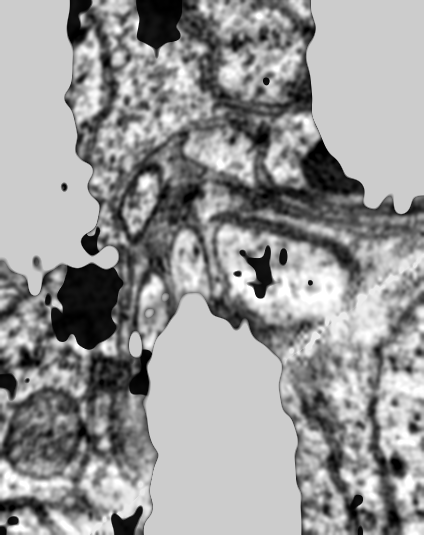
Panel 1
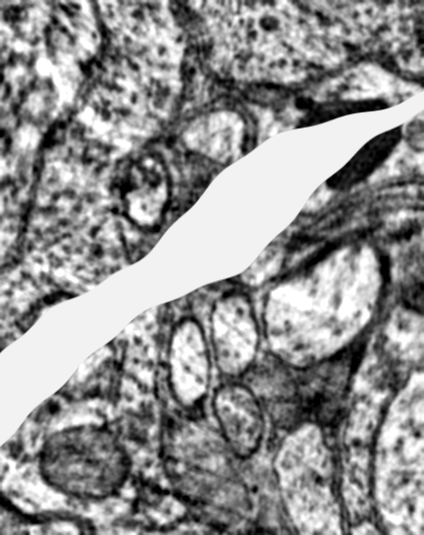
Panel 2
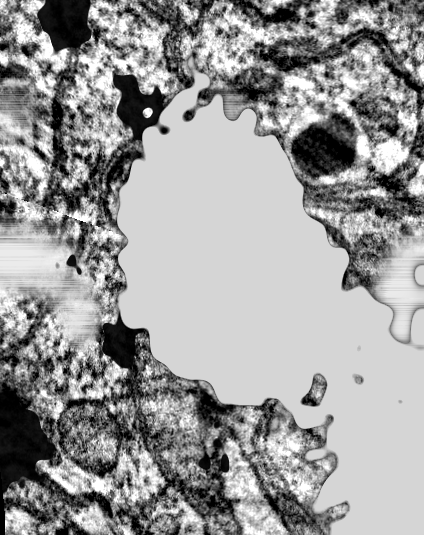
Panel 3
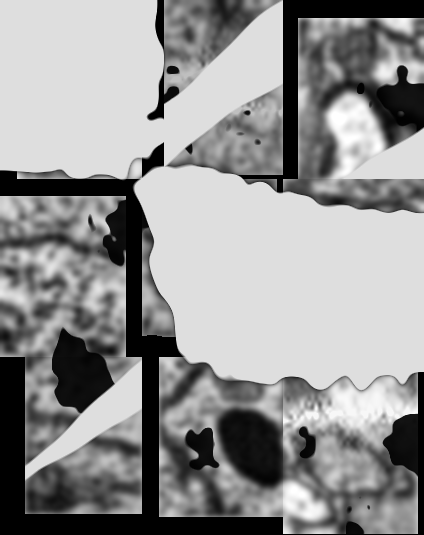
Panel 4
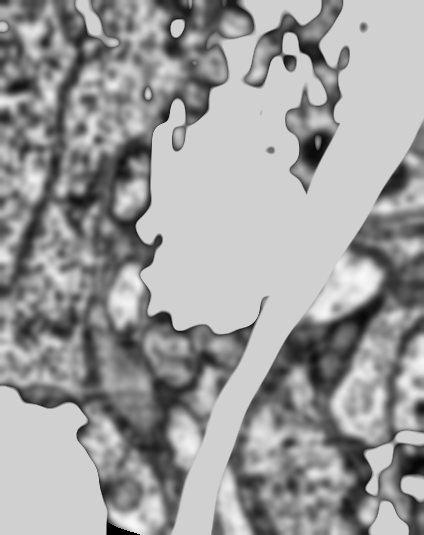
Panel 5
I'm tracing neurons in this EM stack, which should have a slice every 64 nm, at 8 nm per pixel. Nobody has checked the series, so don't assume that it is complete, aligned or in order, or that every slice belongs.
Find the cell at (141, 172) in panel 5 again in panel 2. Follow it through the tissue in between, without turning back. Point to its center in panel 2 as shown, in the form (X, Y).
(148, 189)

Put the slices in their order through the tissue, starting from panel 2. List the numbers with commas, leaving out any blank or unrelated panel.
2, 4, 1, 3, 5

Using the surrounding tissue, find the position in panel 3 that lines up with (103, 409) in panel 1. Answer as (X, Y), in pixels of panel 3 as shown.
(129, 409)

